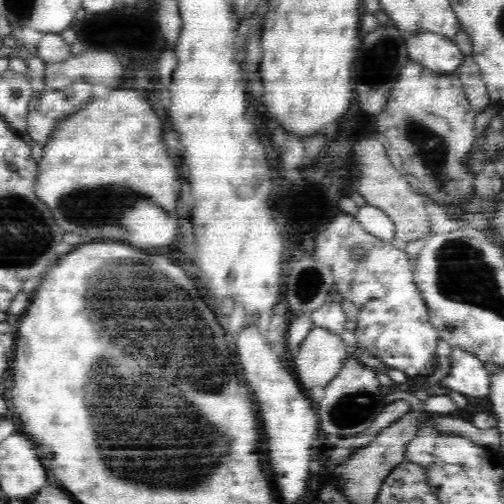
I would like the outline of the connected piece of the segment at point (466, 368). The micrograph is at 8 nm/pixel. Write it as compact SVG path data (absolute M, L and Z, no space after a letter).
M451 347L449 365L450 370L440 386L466 396L488 396L492 374L488 364L460 347Z

